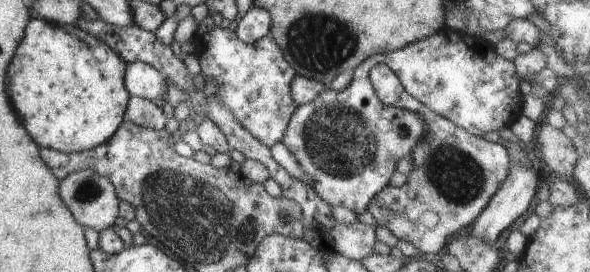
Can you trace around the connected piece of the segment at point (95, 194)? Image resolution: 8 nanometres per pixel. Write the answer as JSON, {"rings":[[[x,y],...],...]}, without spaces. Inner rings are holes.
{"rings":[[[78,169],[76,173],[72,173],[70,177],[66,177],[60,183],[60,197],[64,199],[64,203],[68,205],[68,209],[72,211],[72,215],[76,217],[78,223],[82,223],[84,227],[94,227],[96,231],[102,231],[113,227],[114,222],[119,216],[119,205],[122,202],[116,195],[115,187],[108,177],[96,173],[94,169]]]}

